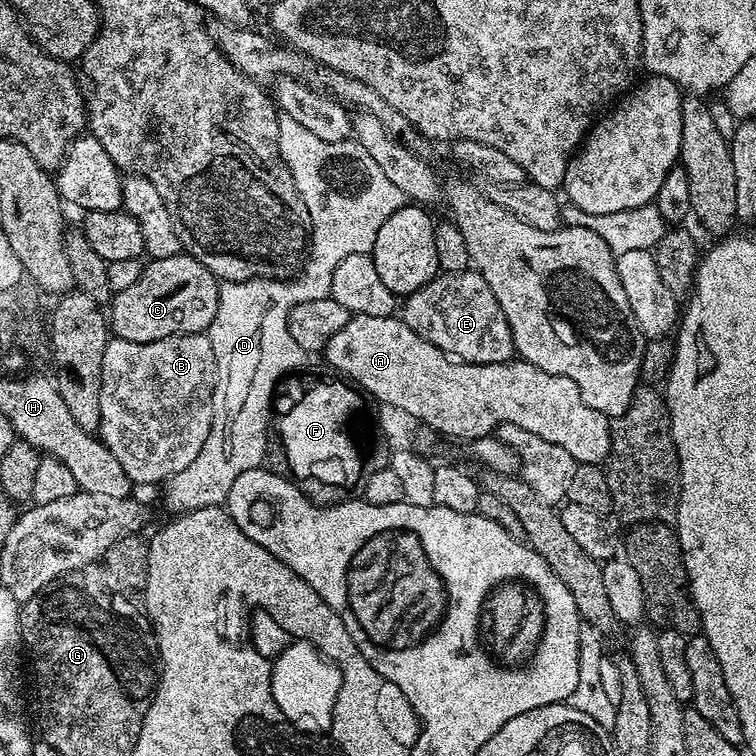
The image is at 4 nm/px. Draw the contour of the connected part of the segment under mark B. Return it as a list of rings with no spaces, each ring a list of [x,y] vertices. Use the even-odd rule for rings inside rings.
[[[181,332],[170,338],[162,338],[154,342],[126,342],[125,340],[109,339],[106,354],[102,354],[102,386],[100,387],[100,430],[99,437],[104,445],[118,458],[122,470],[126,470],[133,485],[157,484],[163,485],[178,470],[186,470],[194,458],[198,458],[198,450],[206,442],[206,434],[210,434],[212,425],[212,395],[216,389],[216,363],[214,362],[214,346],[204,332]]]

